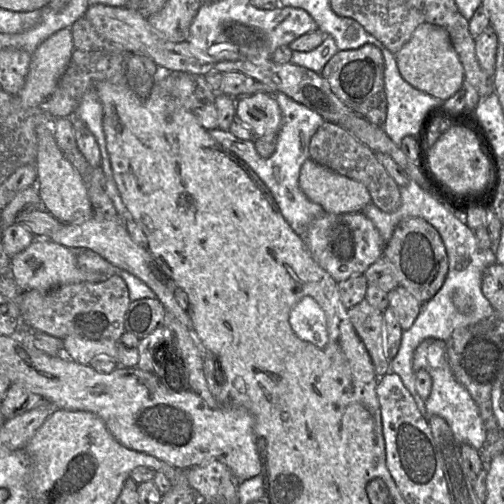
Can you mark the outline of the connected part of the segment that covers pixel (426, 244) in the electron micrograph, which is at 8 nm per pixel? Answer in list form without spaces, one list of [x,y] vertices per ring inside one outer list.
[[[419,217],[403,219],[385,244],[382,257],[392,266],[398,287],[403,287],[420,303],[430,300],[442,287],[449,269],[445,245],[438,231]]]

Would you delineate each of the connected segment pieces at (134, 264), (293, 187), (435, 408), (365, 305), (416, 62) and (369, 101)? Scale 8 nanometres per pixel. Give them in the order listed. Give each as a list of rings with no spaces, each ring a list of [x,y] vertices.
[[[93,216],[81,224],[63,223],[58,231],[49,236],[49,239],[71,249],[93,250],[119,269],[135,275],[156,294],[157,299],[163,304],[166,312],[170,312],[182,325],[192,332],[192,321],[188,312],[186,294],[167,275],[164,275],[162,268],[149,250],[140,247],[134,242],[127,227],[124,226],[126,223],[121,218],[98,219]]]
[[[273,93],[282,112],[278,142],[271,157],[262,158],[253,140],[242,140],[230,130],[207,130],[210,136],[225,149],[247,164],[271,191],[281,214],[292,229],[304,240],[309,225],[327,213],[319,204],[309,200],[299,187],[299,175],[303,163],[310,158],[309,146],[312,136],[325,122],[323,117],[306,106],[294,101],[284,93]]]
[[[433,338],[422,341],[414,351],[412,370],[426,370],[432,378],[432,390],[424,401],[426,416],[439,416],[443,418],[452,430],[454,439],[460,444],[469,444],[479,450],[487,436],[479,409],[469,392],[454,378],[446,350],[446,342]]]
[[[366,299],[347,310],[349,319],[368,351],[378,378],[388,372],[389,359],[385,354],[385,327],[383,313]]]
[[[422,23],[409,41],[395,54],[402,78],[414,88],[446,101],[458,92],[464,82],[464,69],[449,33],[443,27]]]
[[[364,44],[357,49],[339,50],[325,65],[322,77],[332,92],[350,109],[370,123],[382,127],[387,106],[384,86],[384,58],[379,48]]]

